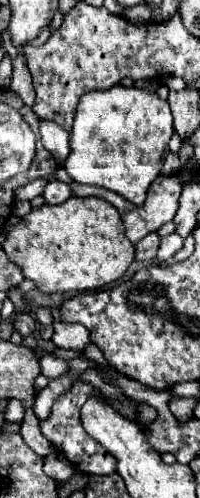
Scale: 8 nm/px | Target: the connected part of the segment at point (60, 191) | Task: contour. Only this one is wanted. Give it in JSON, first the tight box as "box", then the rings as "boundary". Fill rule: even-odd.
{"box":[42,180,74,204],"boundary":[[[54,180],[54,182],[46,184],[42,196],[44,196],[46,204],[62,204],[62,202],[66,202],[70,196],[74,196],[74,194],[72,194],[72,190],[70,190],[68,184],[64,184],[64,182],[60,182],[60,180]]]}

